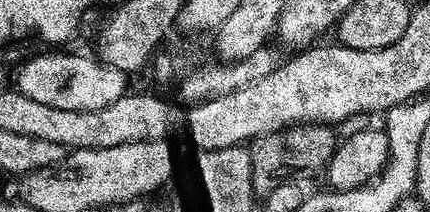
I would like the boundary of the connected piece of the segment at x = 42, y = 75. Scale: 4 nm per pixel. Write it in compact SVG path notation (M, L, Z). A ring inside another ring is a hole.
M50 51L47 55L34 55L18 71L16 90L24 93L24 97L32 97L32 101L40 101L40 105L53 105L55 109L72 109L87 111L88 109L104 109L104 105L112 105L121 95L127 94L127 72L107 67L97 58L89 59L86 55L65 55L62 51Z

